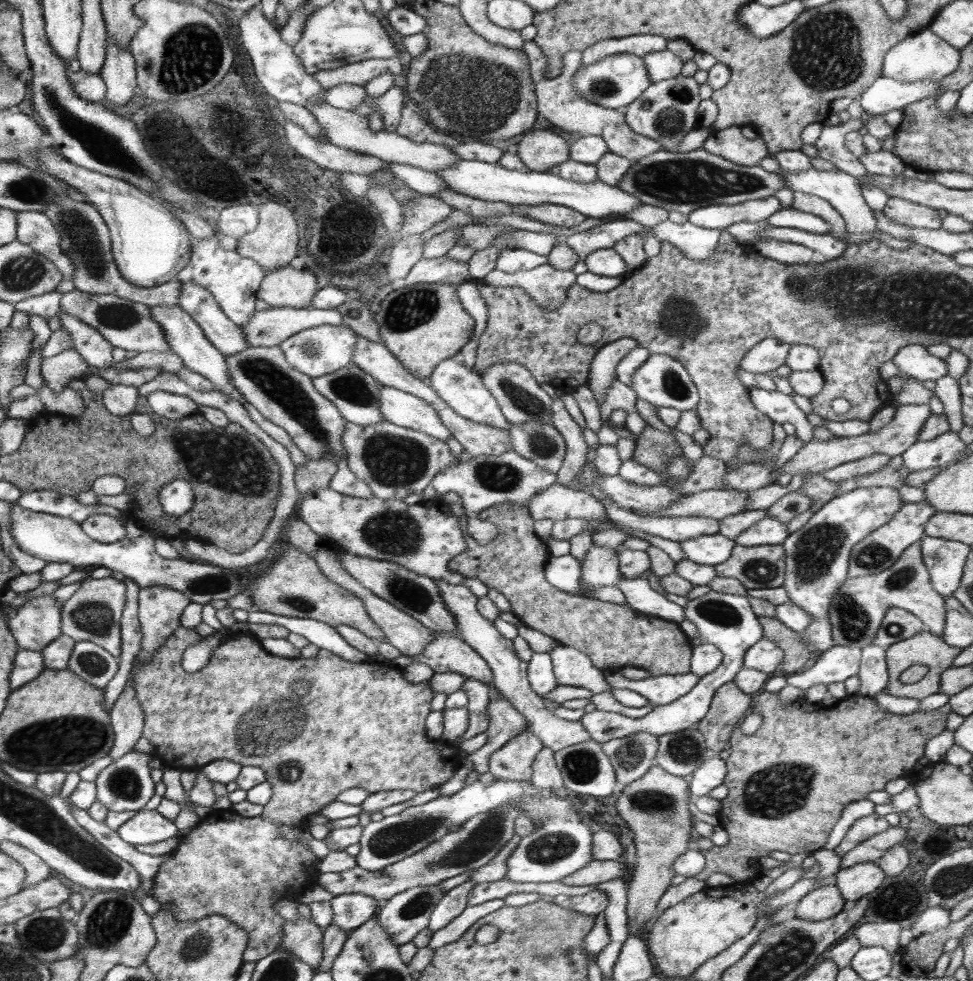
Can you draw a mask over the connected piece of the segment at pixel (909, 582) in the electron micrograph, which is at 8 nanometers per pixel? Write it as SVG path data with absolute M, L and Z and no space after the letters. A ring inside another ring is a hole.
M920 541L912 544L890 568L878 574L846 577L838 592L831 598L828 616L833 642L840 646L864 648L873 643L877 630L890 607L904 606L915 614L928 632L943 636L945 629L945 597L932 586L930 573L923 563Z

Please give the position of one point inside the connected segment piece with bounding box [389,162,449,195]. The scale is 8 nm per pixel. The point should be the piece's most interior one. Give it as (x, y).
(422, 181)

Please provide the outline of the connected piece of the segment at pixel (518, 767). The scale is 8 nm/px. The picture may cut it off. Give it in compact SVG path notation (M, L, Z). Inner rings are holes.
M526 729L490 755L489 771L496 779L530 781L532 763L543 748L542 741Z

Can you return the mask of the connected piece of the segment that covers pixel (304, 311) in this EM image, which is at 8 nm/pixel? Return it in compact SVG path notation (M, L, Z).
M270 307L254 311L249 321L240 327L250 347L278 347L301 330L325 324L344 325L337 309Z

